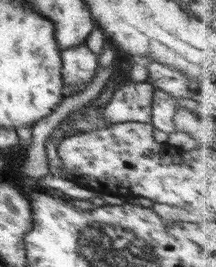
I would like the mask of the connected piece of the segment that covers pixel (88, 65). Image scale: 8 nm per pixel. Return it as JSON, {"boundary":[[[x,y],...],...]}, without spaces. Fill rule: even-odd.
{"boundary":[[[86,43],[62,50],[61,58],[63,85],[74,88],[76,93],[85,89],[88,82],[92,82],[102,59],[100,55],[93,53]]]}

